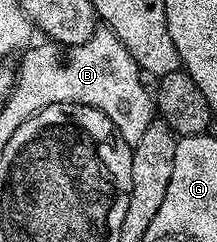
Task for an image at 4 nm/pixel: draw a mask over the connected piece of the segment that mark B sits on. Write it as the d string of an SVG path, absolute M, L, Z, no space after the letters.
M109 29L95 30L94 34L86 43L78 46L71 46L66 52L66 60L62 60L62 55L57 46L50 41L42 41L39 47L31 46L29 50L21 56L22 64L16 67L16 77L22 83L42 83L42 103L52 105L53 103L79 103L88 105L92 109L100 109L112 121L112 125L118 131L118 136L125 143L135 144L144 137L144 129L152 122L156 115L156 103L146 92L146 87L142 84L143 72L138 66L138 62L128 53L128 49Z

